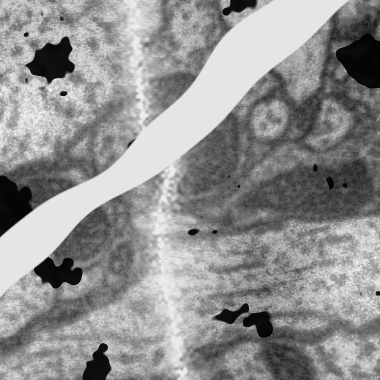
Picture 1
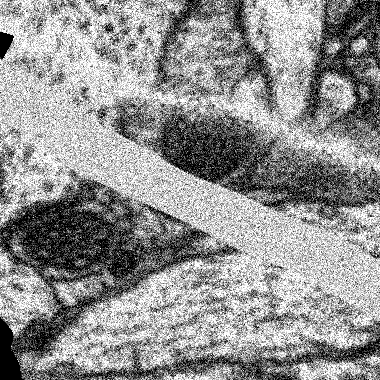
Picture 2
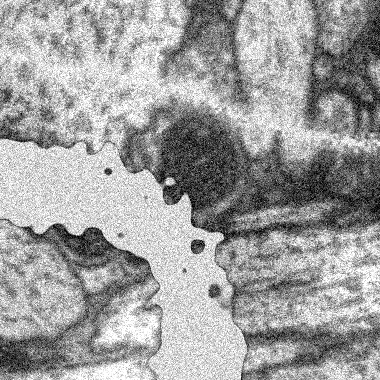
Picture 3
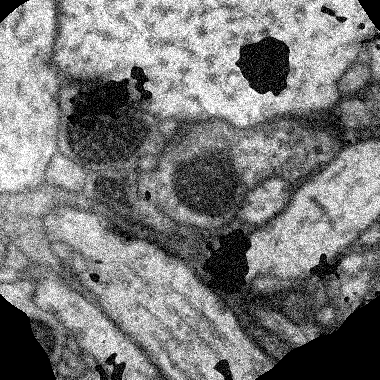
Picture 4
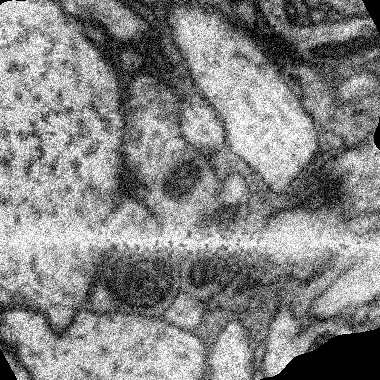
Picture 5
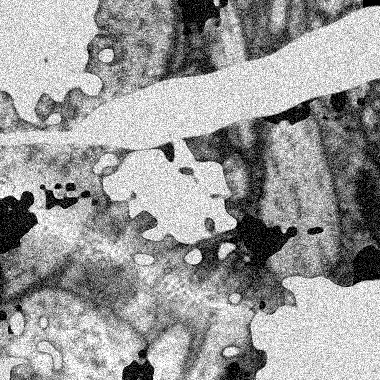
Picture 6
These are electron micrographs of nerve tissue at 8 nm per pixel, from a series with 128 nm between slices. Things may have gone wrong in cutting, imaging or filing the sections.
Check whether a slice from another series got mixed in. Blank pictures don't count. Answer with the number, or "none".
none

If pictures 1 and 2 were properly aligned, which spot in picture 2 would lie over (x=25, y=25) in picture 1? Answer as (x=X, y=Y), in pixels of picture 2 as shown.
(x=50, y=17)

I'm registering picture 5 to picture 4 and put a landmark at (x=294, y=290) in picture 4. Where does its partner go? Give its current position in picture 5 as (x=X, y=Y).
(x=291, y=99)

